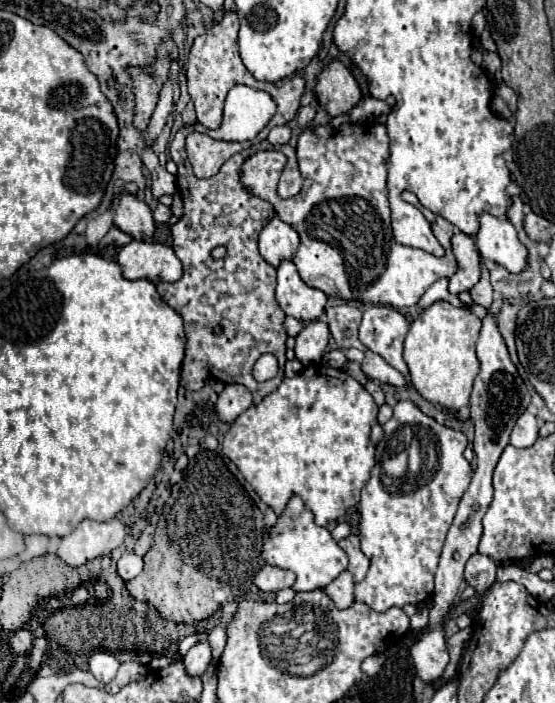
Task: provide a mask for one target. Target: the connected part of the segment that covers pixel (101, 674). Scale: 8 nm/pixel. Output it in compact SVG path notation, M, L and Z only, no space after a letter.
M95 651L89 657L89 671L99 679L101 683L109 683L119 669L119 661L109 651Z

